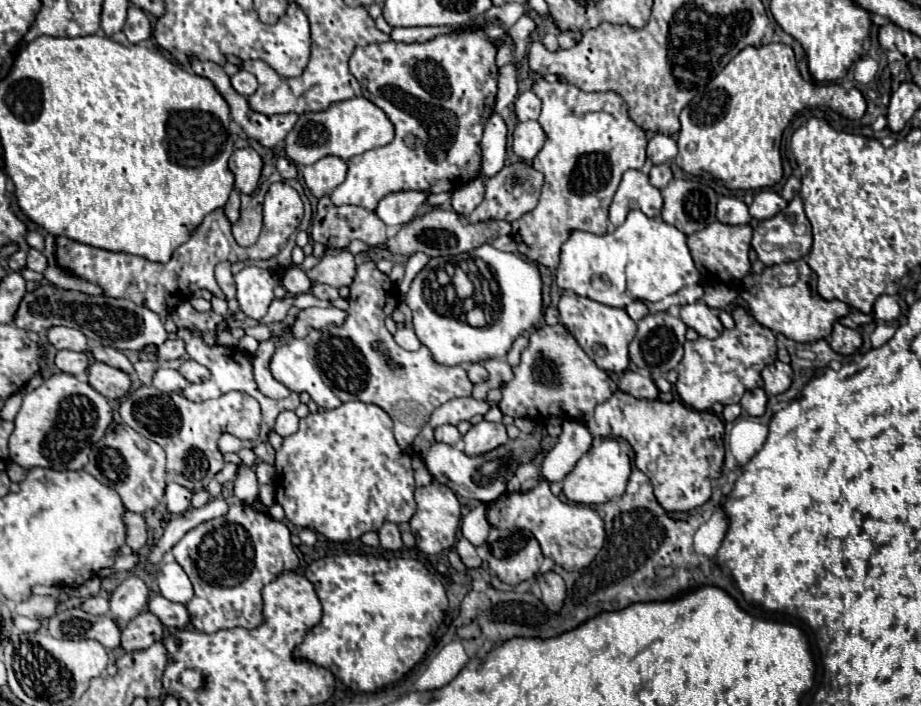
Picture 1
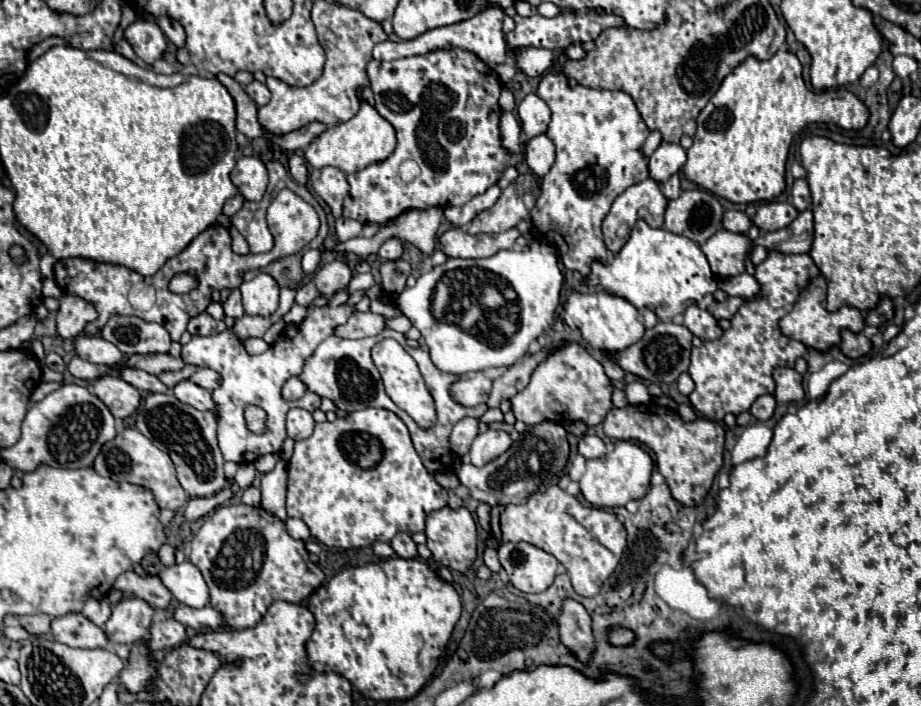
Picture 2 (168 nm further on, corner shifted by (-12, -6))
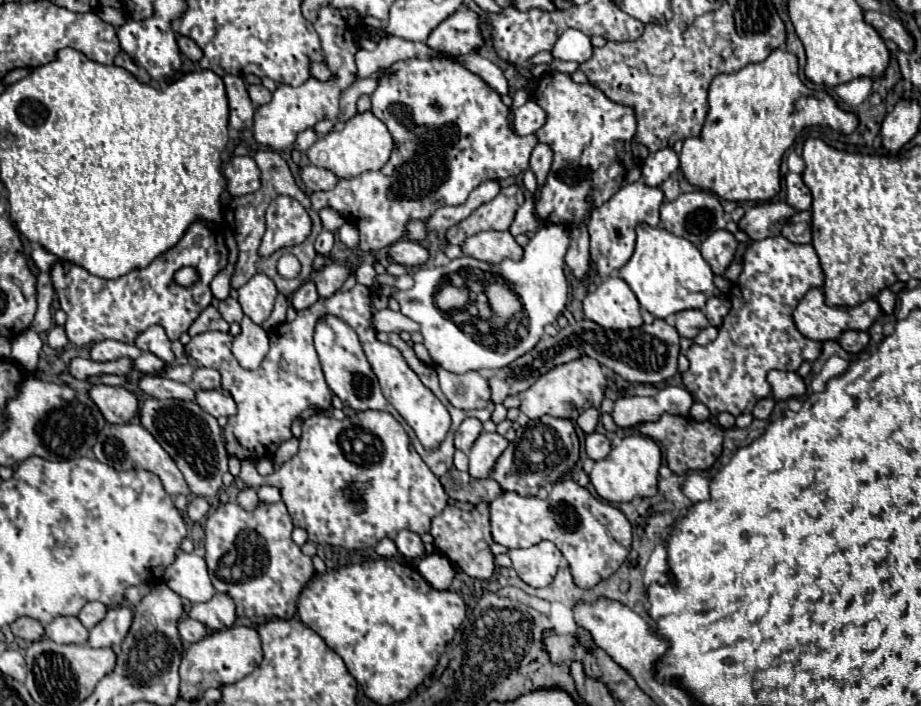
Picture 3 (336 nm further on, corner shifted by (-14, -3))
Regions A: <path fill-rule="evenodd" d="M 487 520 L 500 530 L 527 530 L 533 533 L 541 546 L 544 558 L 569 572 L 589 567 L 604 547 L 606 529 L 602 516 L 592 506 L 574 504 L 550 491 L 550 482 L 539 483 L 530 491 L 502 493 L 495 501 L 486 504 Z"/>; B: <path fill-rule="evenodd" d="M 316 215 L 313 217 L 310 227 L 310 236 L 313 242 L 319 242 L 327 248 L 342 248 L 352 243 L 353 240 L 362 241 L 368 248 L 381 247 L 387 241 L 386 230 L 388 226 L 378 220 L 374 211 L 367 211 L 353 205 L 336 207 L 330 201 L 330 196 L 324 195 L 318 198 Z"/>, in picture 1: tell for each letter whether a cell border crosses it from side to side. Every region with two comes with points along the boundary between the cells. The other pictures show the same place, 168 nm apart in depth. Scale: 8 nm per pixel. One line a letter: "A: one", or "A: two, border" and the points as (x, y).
A: one
B: one

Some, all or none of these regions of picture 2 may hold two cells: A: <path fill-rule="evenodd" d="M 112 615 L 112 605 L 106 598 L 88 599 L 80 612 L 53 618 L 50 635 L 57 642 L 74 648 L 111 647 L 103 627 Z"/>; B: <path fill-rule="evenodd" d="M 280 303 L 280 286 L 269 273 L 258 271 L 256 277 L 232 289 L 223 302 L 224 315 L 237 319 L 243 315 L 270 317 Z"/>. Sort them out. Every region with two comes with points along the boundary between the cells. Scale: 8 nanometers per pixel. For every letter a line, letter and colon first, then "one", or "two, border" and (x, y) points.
A: two, border (79, 612), (91, 620), (102, 627)
B: two, border (238, 288), (241, 294), (241, 304), (246, 313)

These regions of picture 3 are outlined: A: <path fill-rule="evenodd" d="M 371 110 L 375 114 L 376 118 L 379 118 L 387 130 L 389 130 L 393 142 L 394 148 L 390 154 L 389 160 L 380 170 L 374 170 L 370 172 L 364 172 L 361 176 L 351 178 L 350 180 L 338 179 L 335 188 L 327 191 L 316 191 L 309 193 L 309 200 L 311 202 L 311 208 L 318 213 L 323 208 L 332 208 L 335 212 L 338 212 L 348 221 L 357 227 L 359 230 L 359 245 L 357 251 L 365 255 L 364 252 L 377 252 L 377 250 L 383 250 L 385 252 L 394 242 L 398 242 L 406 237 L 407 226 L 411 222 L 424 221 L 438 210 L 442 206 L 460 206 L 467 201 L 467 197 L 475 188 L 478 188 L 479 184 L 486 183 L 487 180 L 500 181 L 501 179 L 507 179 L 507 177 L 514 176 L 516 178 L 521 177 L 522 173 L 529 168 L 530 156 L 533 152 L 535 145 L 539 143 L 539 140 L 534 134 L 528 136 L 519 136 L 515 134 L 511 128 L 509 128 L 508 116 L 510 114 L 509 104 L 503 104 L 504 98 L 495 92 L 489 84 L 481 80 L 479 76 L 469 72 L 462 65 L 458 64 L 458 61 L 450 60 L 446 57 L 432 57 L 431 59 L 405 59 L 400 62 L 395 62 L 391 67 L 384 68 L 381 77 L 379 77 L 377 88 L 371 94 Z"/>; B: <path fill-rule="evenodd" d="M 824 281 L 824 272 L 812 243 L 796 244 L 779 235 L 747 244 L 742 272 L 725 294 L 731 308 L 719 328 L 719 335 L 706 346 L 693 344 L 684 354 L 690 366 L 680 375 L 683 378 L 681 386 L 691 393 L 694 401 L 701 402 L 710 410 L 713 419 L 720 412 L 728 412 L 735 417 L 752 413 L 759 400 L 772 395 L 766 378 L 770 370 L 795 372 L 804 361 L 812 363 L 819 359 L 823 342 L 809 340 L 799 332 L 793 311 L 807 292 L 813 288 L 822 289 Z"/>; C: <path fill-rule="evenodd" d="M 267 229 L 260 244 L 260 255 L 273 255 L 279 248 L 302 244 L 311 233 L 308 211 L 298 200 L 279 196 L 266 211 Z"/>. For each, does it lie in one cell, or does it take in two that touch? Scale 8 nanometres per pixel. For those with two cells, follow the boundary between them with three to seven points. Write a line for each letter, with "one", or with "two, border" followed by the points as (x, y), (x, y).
A: one
B: one
C: one

